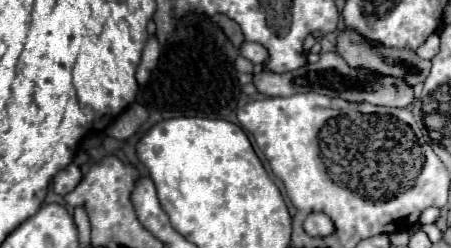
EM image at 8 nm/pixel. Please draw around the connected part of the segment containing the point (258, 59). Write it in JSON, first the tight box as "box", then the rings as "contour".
{"box":[239,42,267,64],"contour":[[[243,42],[239,48],[239,54],[247,60],[251,60],[253,64],[263,64],[267,60],[267,50],[261,44],[255,42]]]}

